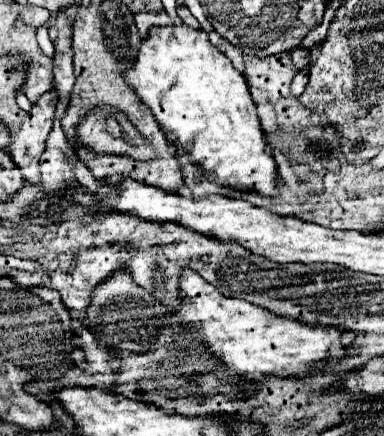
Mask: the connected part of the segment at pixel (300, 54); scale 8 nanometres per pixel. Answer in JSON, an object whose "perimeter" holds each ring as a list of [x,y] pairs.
{"perimeter":[[[296,48],[290,52],[290,56],[292,56],[292,62],[298,70],[302,70],[310,62],[310,50],[308,48]]]}

